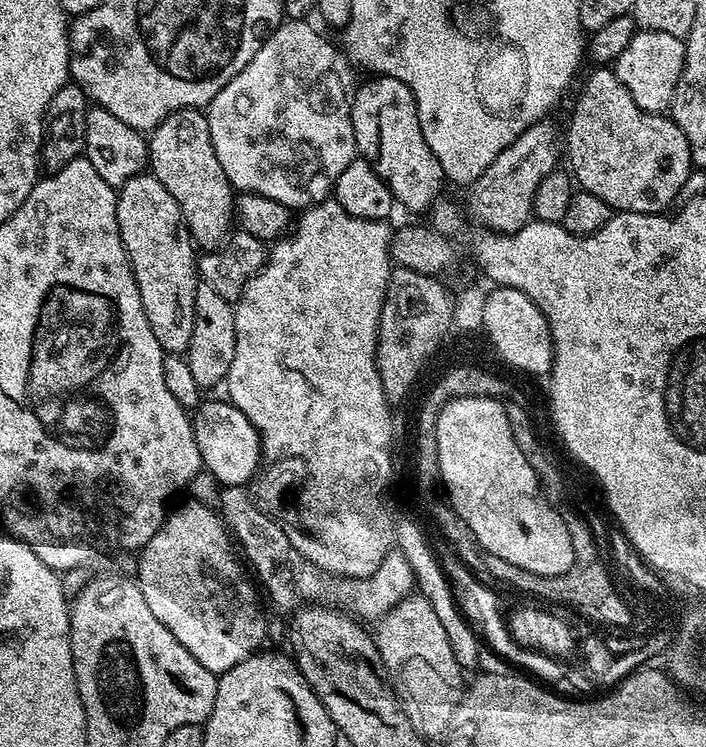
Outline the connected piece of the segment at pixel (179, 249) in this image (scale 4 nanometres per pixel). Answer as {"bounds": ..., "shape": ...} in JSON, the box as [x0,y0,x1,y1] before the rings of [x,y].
{"bounds":[116,174,198,354],"shape":[[[151,174],[135,176],[130,178],[130,182],[123,184],[116,193],[116,209],[122,246],[126,250],[136,279],[146,322],[150,322],[150,330],[154,330],[154,338],[158,338],[158,346],[162,346],[165,354],[187,353],[190,334],[194,334],[194,294],[198,283],[198,252],[182,218],[182,210],[178,210],[178,202],[174,202],[170,190],[166,190],[166,186],[162,186],[162,182],[158,182],[158,178]]]}

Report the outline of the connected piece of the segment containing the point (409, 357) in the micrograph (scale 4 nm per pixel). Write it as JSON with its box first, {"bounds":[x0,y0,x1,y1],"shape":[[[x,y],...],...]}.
{"bounds":[376,267,454,401],"shape":[[[393,267],[388,279],[386,298],[380,315],[380,329],[376,343],[376,365],[378,374],[382,378],[382,390],[388,395],[389,401],[404,400],[415,380],[421,379],[420,369],[424,357],[429,355],[433,345],[437,345],[437,337],[442,335],[442,329],[448,323],[448,314],[454,305],[454,296],[444,289],[443,279],[427,276],[415,269]]]}

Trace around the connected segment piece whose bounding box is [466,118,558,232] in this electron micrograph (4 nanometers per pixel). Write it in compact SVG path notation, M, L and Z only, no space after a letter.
M548 118L540 120L528 127L522 134L518 134L518 138L514 138L514 142L510 142L510 146L506 146L506 150L502 150L502 154L498 154L498 158L494 158L494 162L490 162L490 166L486 166L484 173L467 189L467 215L471 219L473 216L480 223L481 229L493 232L517 232L533 219L534 190L538 190L538 182L542 182L542 178L546 178L558 168L558 164L556 164L556 128L550 121L551 119Z

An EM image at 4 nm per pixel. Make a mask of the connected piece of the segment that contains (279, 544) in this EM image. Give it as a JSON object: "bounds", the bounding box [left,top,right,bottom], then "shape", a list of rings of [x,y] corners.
{"bounds":[219,487,416,622],"shape":[[[225,487],[221,491],[224,493],[220,496],[219,511],[247,567],[254,573],[262,588],[264,583],[269,598],[278,607],[295,610],[305,602],[319,602],[333,610],[347,613],[360,622],[367,622],[366,620],[379,622],[400,600],[413,595],[416,588],[415,574],[404,552],[400,553],[399,550],[389,552],[382,566],[372,576],[366,578],[335,576],[326,570],[316,568],[314,562],[307,560],[290,542],[283,528],[268,513],[260,509],[255,499],[249,493],[247,496],[244,491],[243,487]]]}

